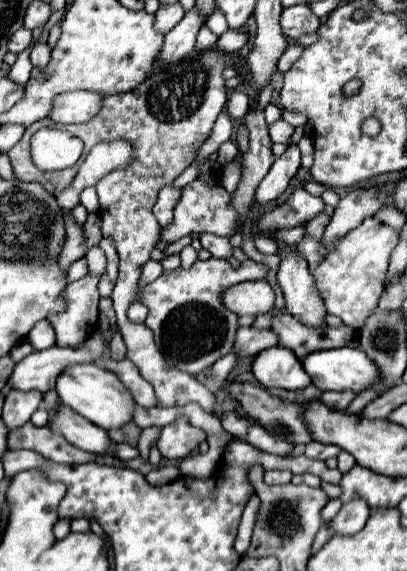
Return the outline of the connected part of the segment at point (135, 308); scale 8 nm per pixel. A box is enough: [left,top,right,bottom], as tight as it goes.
[127,298,147,322]

